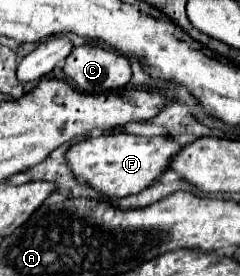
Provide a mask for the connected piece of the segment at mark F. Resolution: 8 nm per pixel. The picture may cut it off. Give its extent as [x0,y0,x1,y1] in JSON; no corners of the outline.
[66,133,182,199]

